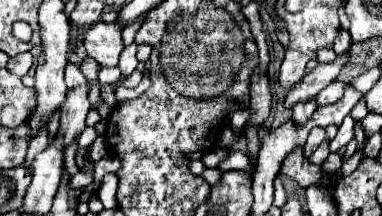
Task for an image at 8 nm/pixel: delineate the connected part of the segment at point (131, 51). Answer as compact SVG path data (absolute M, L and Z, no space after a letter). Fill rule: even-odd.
M135 43L124 48L119 57L119 69L122 70L122 75L129 76L137 68L138 60L136 58L138 46Z

